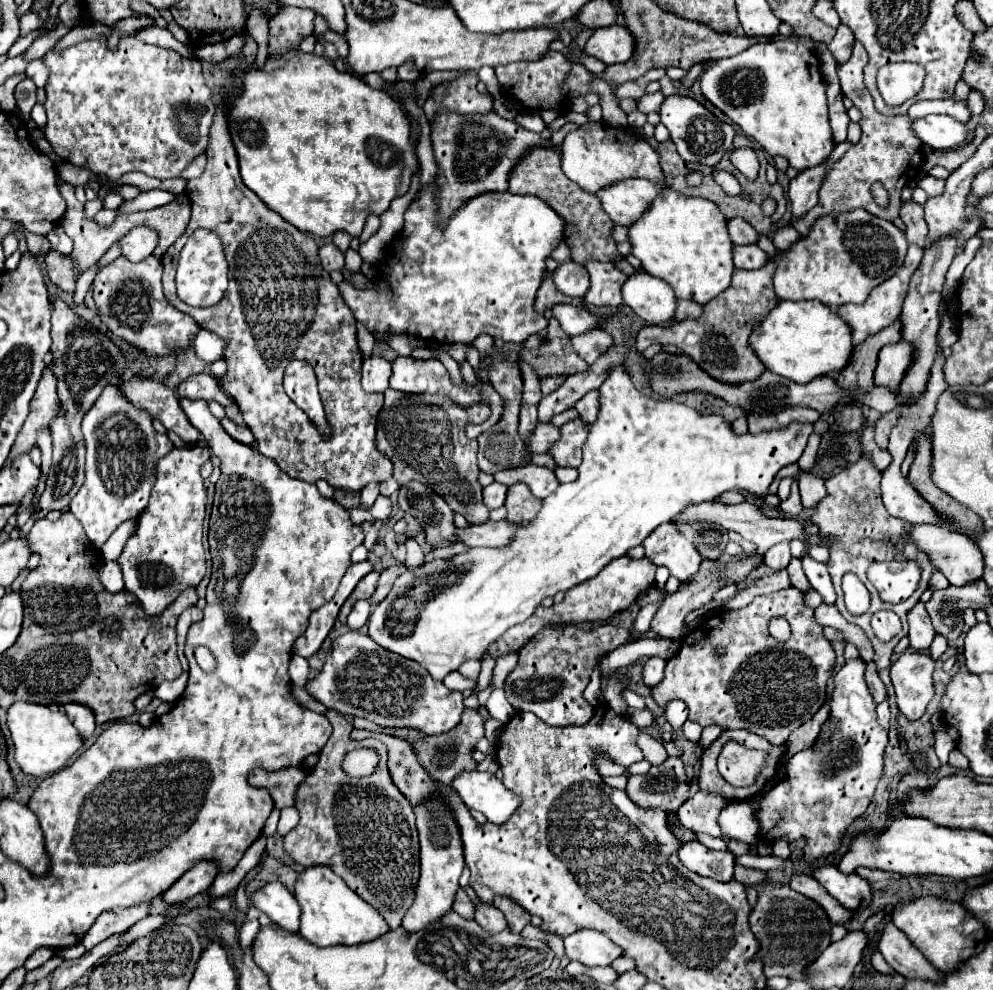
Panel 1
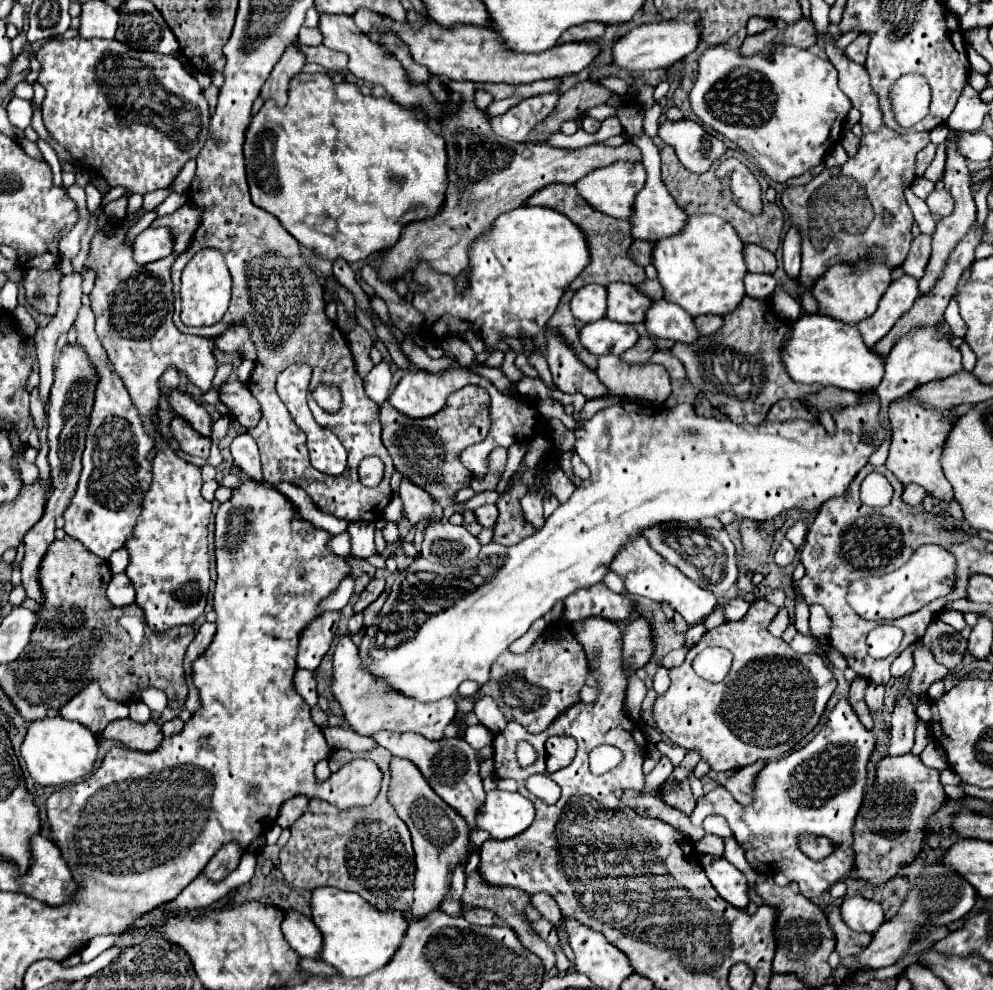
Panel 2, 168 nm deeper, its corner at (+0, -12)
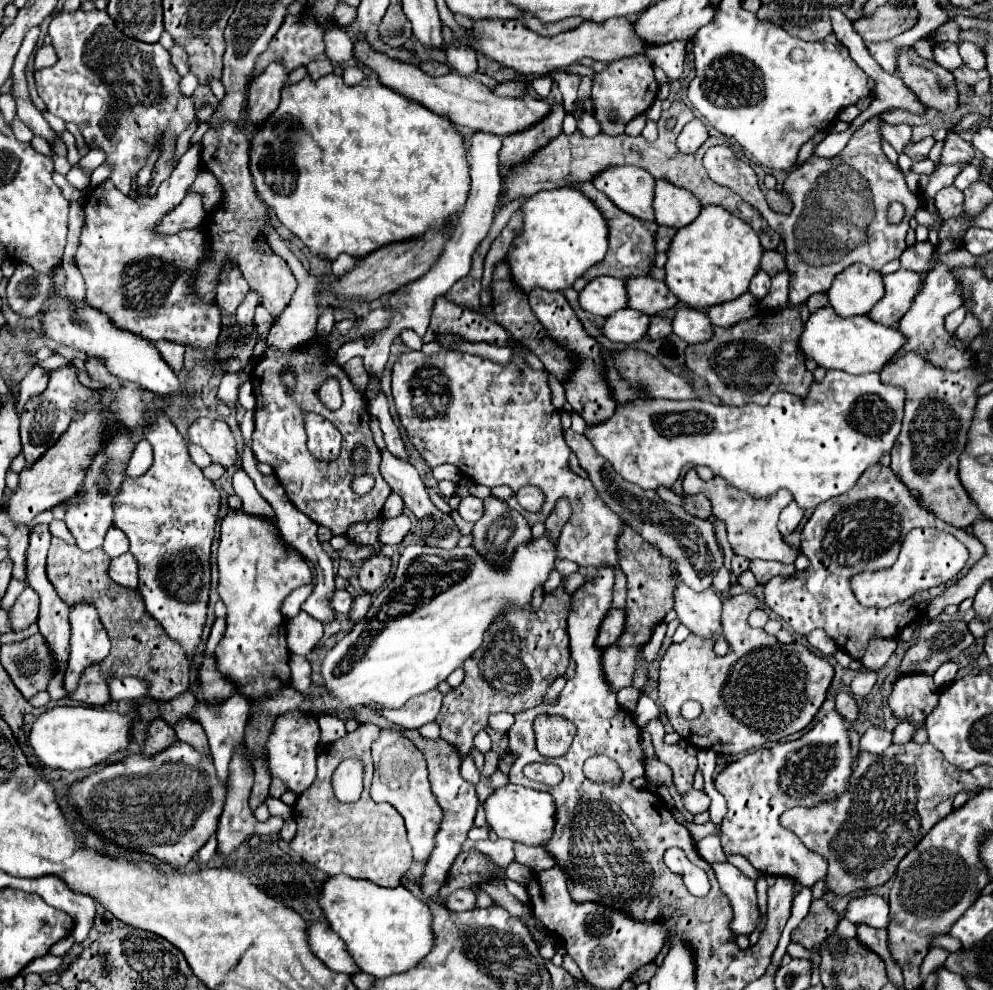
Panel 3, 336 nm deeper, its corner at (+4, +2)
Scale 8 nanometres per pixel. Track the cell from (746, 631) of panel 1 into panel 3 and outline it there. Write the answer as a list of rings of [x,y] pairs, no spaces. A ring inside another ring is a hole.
[[[740,594],[734,598],[724,598],[722,624],[724,636],[730,642],[732,654],[720,658],[714,656],[712,644],[708,640],[696,640],[688,636],[680,644],[672,644],[664,658],[660,660],[660,680],[658,680],[658,704],[668,716],[672,728],[690,744],[700,750],[712,750],[716,754],[744,754],[748,750],[766,746],[770,742],[784,740],[790,734],[804,730],[816,716],[818,708],[826,700],[834,668],[826,658],[816,656],[802,644],[780,644],[774,636],[764,630],[754,630],[748,626],[748,614],[758,606],[758,600],[752,594]],[[688,700],[698,700],[702,704],[702,714],[696,720],[686,720],[680,714],[680,708]]]

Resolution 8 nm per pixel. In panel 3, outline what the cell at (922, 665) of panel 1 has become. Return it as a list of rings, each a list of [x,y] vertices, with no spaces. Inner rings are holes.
[[[870,726],[864,732],[864,738],[860,738],[860,752],[870,752],[870,754],[880,754],[892,744],[892,732],[874,728]]]

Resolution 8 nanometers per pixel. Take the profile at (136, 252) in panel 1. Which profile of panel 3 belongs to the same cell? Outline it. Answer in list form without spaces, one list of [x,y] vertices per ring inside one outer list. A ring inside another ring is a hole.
[[[188,192],[188,196],[180,202],[180,206],[168,212],[168,216],[164,216],[164,222],[156,226],[156,232],[160,232],[162,236],[176,234],[186,228],[196,228],[198,224],[204,222],[204,218],[206,212],[202,196],[198,192]]]

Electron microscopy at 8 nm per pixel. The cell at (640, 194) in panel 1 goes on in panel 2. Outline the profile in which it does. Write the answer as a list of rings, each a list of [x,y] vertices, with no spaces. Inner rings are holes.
[[[642,134],[642,138],[632,140],[642,154],[642,164],[646,170],[646,184],[644,188],[636,194],[636,200],[632,204],[632,220],[630,220],[630,234],[632,238],[640,238],[640,240],[660,240],[664,236],[672,236],[678,234],[684,228],[686,222],[686,214],[680,212],[680,208],[676,206],[674,198],[668,194],[662,178],[660,178],[660,150],[654,146],[652,138],[648,138],[646,134]]]

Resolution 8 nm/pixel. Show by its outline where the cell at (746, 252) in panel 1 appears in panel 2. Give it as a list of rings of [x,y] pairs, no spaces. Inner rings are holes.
[[[748,272],[744,276],[744,288],[746,294],[752,298],[768,298],[776,286],[776,280],[772,274],[756,274]]]

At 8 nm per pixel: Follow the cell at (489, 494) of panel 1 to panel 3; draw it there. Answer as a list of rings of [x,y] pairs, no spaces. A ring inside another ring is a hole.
[[[474,496],[462,498],[462,502],[460,502],[460,506],[458,506],[458,514],[460,514],[460,518],[466,520],[466,522],[476,522],[476,520],[480,520],[482,510],[484,510],[482,500],[480,500],[480,498],[474,498]]]

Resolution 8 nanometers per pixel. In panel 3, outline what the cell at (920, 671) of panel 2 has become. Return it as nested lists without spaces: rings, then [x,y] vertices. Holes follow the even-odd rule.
[[[902,676],[894,682],[888,706],[898,722],[914,724],[914,742],[926,742],[926,718],[938,704],[938,686],[932,676]]]

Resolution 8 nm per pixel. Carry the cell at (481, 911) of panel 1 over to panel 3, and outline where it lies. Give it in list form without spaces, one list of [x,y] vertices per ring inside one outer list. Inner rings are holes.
[[[462,888],[460,892],[452,892],[452,896],[448,896],[444,906],[450,912],[464,912],[464,910],[472,910],[474,902],[476,902],[476,894],[470,888]]]

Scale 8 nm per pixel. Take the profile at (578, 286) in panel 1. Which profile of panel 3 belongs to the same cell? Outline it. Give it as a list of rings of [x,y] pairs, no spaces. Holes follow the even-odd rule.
[[[598,276],[580,292],[580,306],[582,310],[602,318],[608,318],[614,312],[626,308],[628,294],[626,294],[624,280],[612,276],[610,278]]]

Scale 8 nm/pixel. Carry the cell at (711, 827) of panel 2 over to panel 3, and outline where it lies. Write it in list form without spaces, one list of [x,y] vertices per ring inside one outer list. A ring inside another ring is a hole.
[[[690,790],[686,794],[682,794],[682,802],[684,802],[684,808],[690,812],[690,814],[700,814],[700,812],[706,812],[708,806],[710,806],[710,798],[700,792],[700,790]]]

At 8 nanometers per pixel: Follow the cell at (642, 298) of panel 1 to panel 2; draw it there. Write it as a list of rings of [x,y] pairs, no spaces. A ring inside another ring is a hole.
[[[664,298],[652,300],[644,314],[644,326],[652,338],[668,338],[672,342],[694,342],[698,338],[692,316]]]

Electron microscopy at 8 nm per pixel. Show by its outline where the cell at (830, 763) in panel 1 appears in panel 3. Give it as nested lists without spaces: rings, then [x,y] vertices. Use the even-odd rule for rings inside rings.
[[[832,710],[826,714],[808,734],[800,740],[792,742],[778,742],[770,748],[758,748],[740,756],[732,764],[728,764],[714,780],[714,788],[726,798],[728,814],[722,822],[722,846],[726,854],[740,854],[744,856],[756,870],[770,876],[790,876],[798,880],[802,886],[812,888],[816,882],[826,878],[828,862],[822,856],[808,848],[800,848],[800,838],[786,830],[780,824],[780,816],[796,806],[812,808],[820,800],[832,800],[832,796],[840,796],[844,788],[848,788],[848,776],[852,774],[852,754],[850,754],[850,740],[848,740],[848,726],[840,720],[840,714]]]

